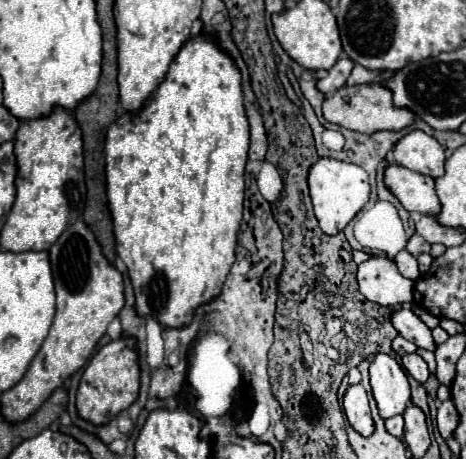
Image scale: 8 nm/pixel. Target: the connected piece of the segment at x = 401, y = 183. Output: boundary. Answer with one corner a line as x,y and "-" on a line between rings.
393,164
385,170
385,184
399,198
407,212
419,212
427,216
439,214
439,196
435,190
435,180
431,176

